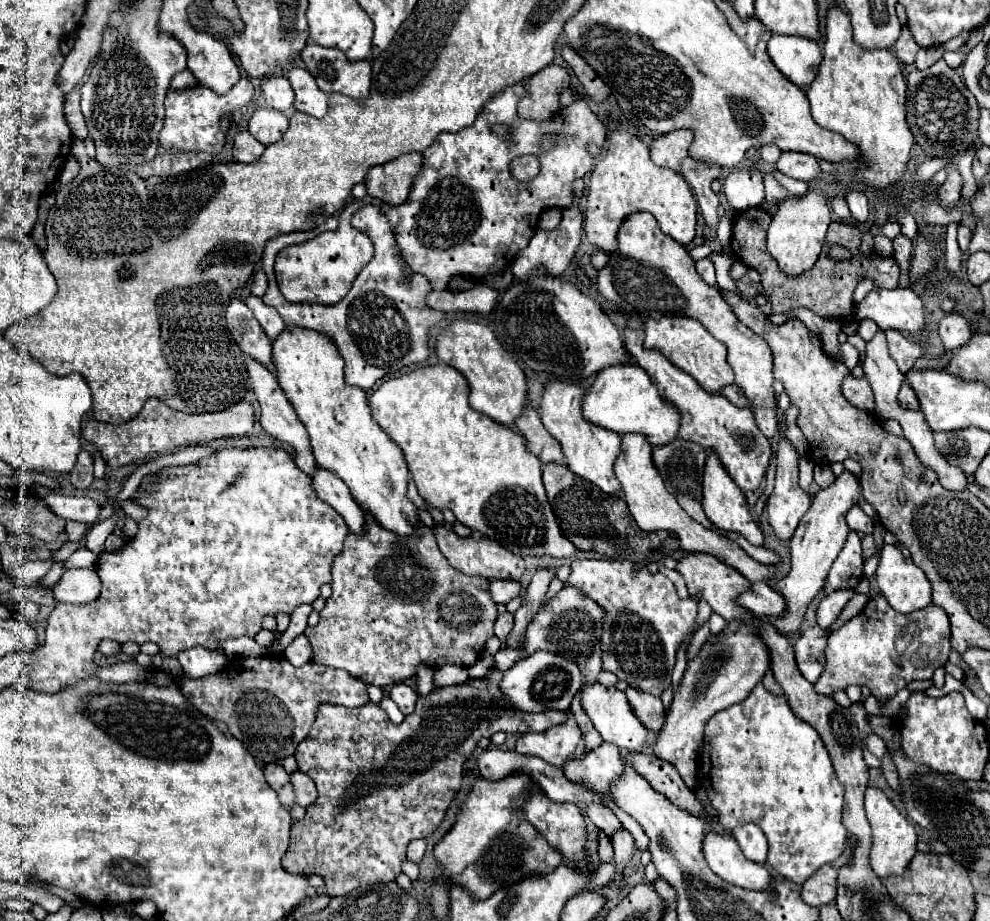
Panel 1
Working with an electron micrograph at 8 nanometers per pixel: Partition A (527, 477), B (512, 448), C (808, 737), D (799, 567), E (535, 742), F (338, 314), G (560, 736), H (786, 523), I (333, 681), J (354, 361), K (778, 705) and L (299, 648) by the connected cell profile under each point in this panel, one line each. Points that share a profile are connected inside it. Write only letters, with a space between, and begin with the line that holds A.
A B
C K
D
E G
F J
H
I
L

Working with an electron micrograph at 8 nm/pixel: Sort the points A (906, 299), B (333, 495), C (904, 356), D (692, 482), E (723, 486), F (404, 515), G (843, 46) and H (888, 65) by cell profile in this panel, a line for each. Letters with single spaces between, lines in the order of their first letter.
A
B
C
D
E
F
G H

